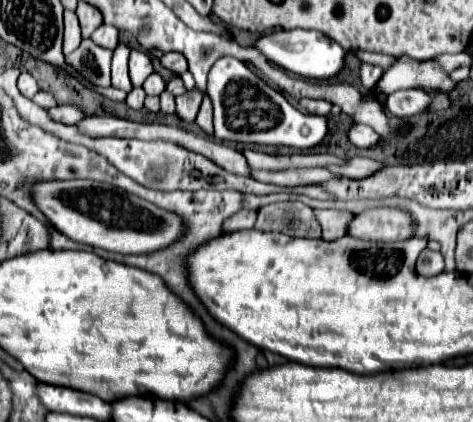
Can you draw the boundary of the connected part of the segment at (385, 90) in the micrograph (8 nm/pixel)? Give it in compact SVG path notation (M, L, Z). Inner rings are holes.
M409 55L397 57L389 69L375 83L371 93L389 97L401 89L429 89L429 91L453 91L457 83L437 61L417 61Z

